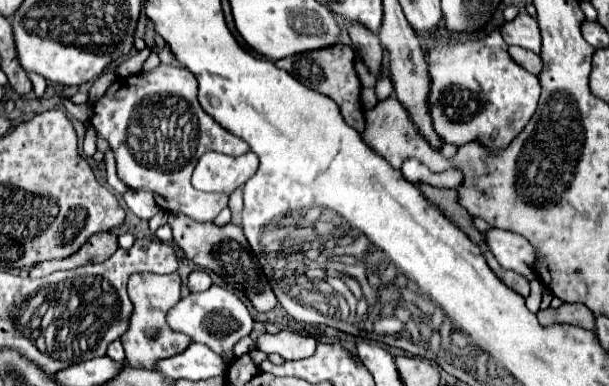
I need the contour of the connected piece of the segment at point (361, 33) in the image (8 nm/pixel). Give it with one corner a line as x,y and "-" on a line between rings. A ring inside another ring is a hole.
351,22
347,26
347,32
349,32
349,38
353,40
355,48
359,50
359,56
367,64
367,68
373,74
379,74
381,64
383,64
383,48
381,48
381,42
379,42
377,34
373,34
371,30
363,28
357,22

